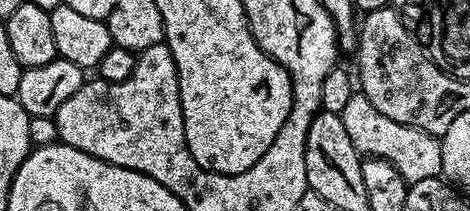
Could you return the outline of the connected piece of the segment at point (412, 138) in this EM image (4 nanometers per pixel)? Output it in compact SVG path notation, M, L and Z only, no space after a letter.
M354 92L340 112L342 124L346 124L346 133L361 156L385 158L409 184L418 180L439 178L442 174L442 148L440 138L435 134L427 134L413 126L398 124L398 120L390 120L382 116L382 112L374 112L370 100L359 92Z

